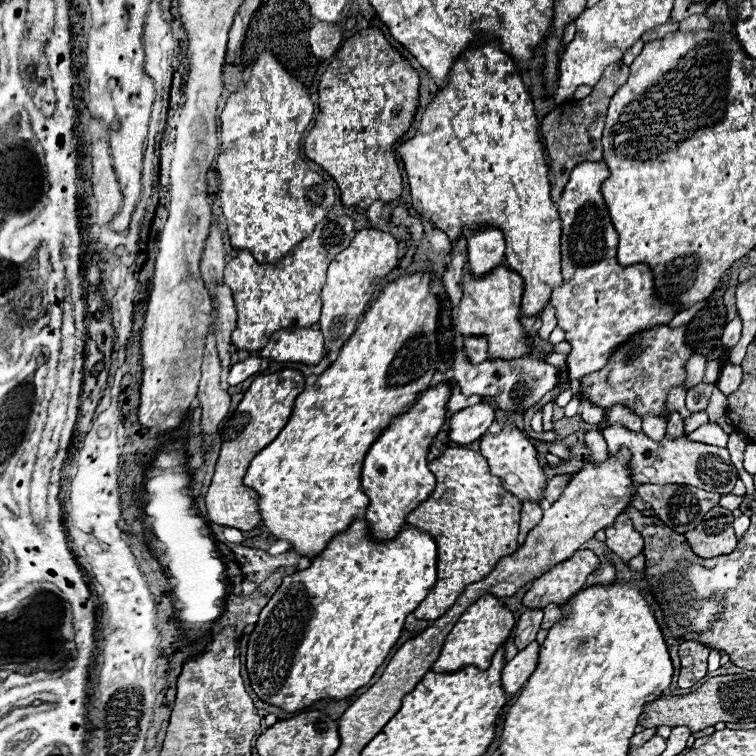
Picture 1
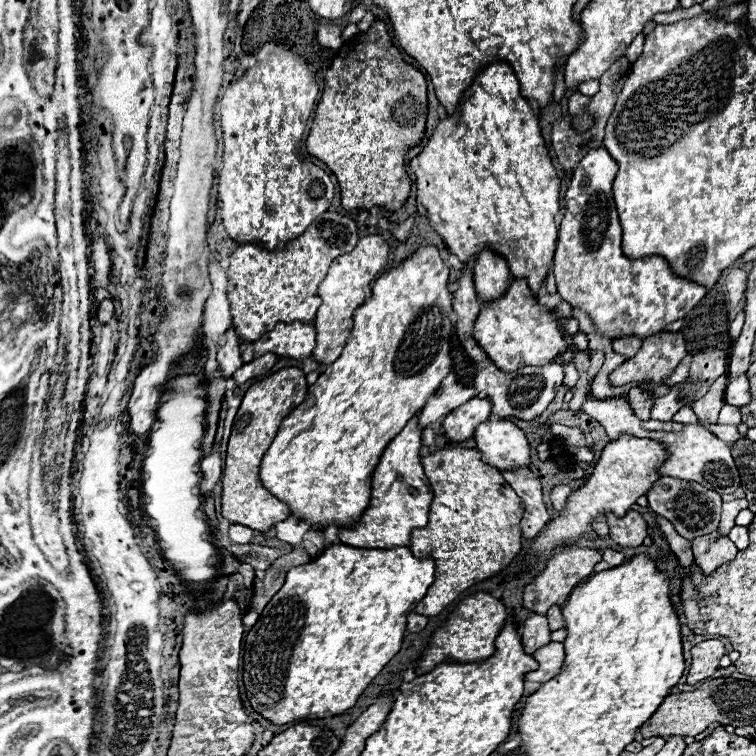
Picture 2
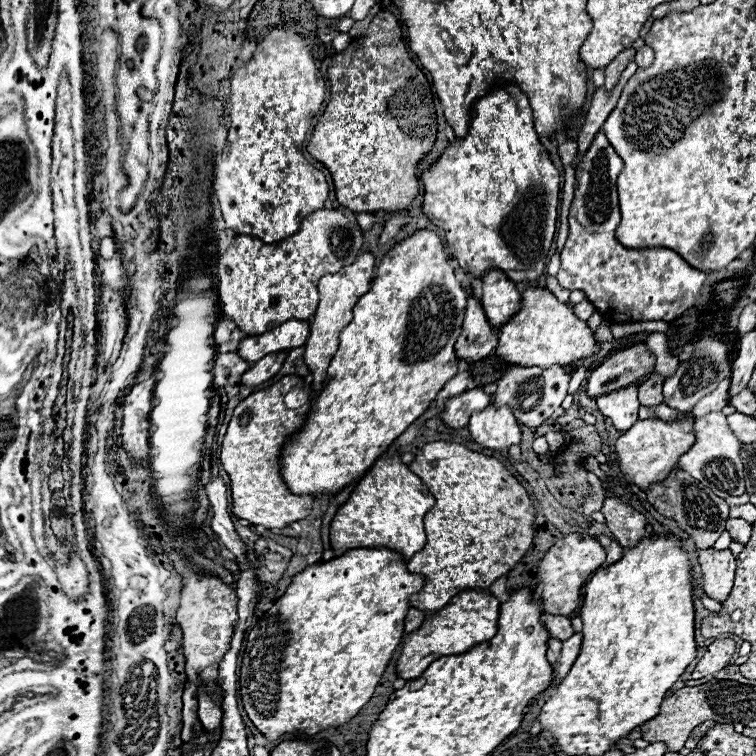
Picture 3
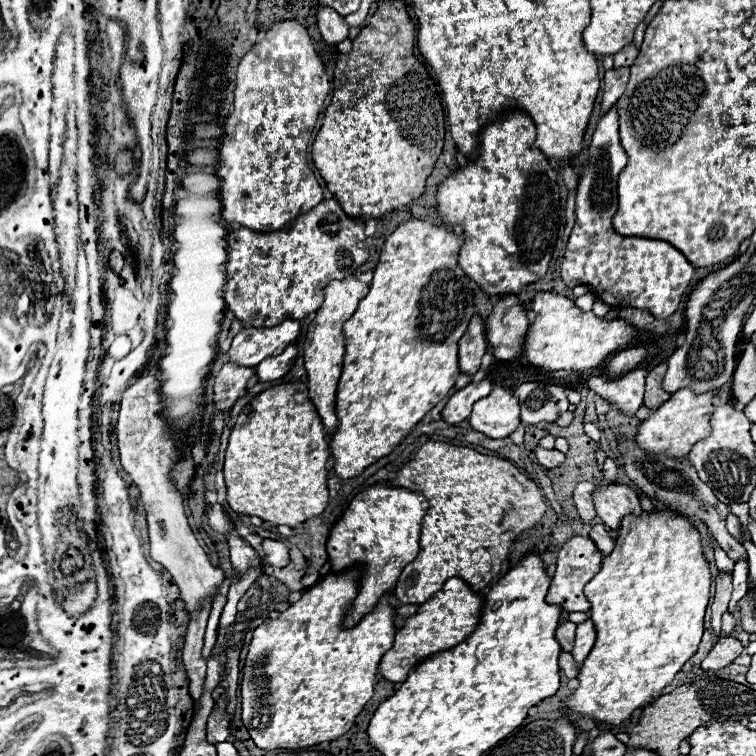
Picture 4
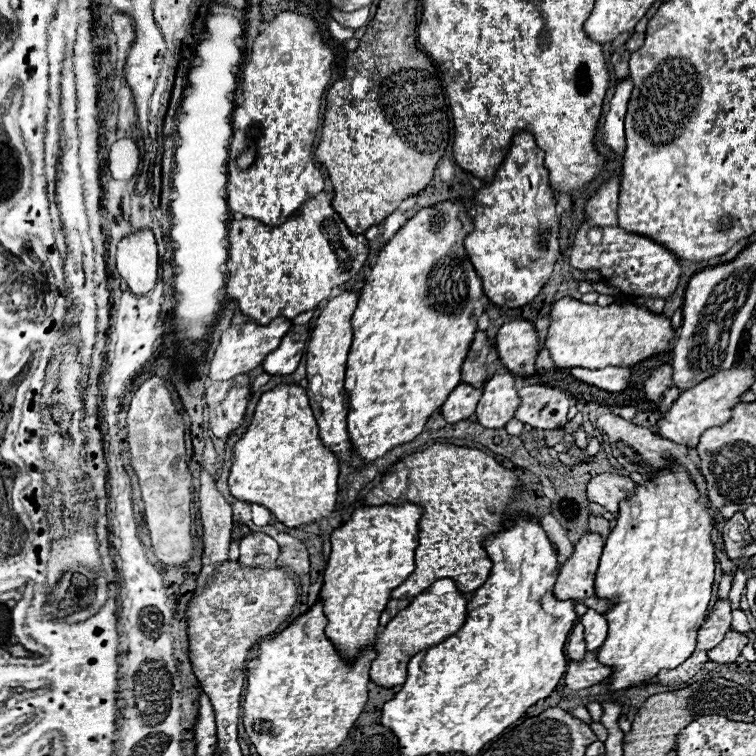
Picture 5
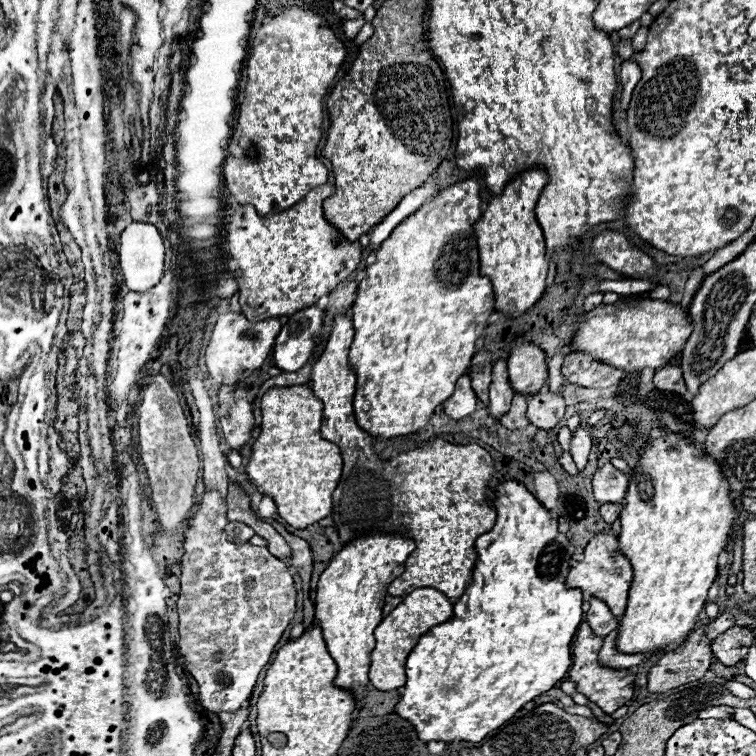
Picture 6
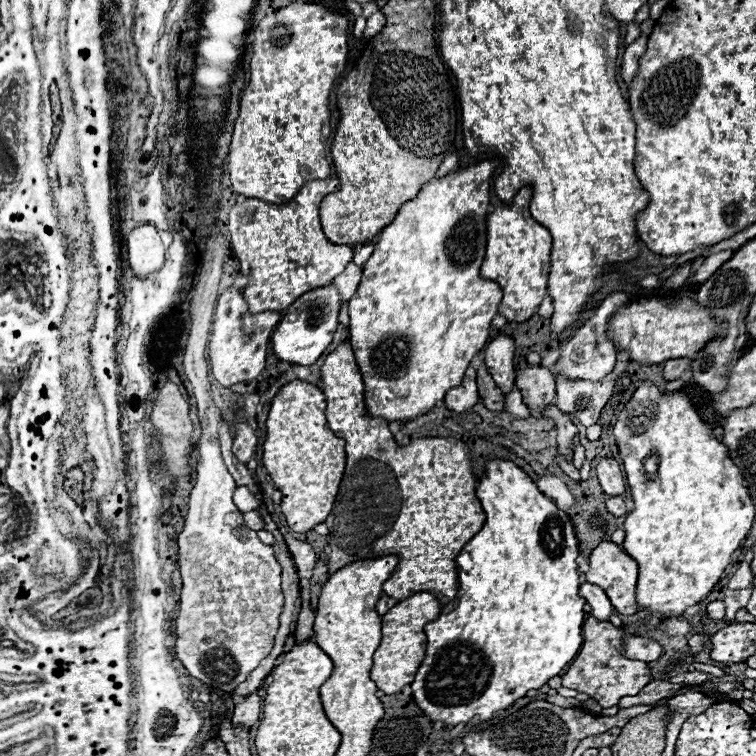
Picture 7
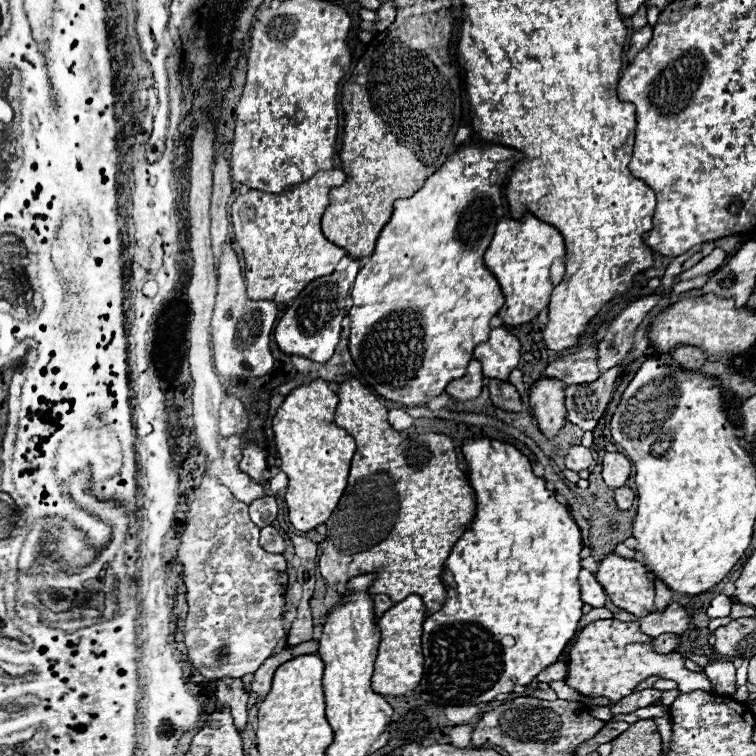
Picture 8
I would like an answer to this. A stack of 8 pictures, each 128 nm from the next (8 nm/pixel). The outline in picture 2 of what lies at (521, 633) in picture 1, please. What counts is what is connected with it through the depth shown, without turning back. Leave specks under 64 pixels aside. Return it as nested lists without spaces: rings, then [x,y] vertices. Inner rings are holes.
[[[534,614],[534,616],[526,618],[522,624],[520,640],[522,640],[522,648],[526,654],[532,654],[532,652],[536,652],[536,648],[548,644],[550,642],[550,630],[546,624],[546,616]]]

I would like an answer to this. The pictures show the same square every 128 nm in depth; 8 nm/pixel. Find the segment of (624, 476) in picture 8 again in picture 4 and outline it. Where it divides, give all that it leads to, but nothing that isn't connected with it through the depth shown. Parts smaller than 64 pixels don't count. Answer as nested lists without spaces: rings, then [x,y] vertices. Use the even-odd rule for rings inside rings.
[[[608,484],[598,488],[594,492],[594,504],[596,504],[598,516],[610,530],[618,530],[624,516],[642,514],[636,492],[626,484]]]

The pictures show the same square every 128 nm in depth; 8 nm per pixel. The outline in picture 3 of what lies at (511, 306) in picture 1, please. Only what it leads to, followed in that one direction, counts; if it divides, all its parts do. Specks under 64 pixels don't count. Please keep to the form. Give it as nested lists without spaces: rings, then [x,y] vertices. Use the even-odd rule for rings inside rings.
[[[528,288],[522,292],[520,310],[500,326],[496,356],[506,364],[532,364],[538,368],[550,368],[552,364],[568,366],[576,360],[588,358],[598,350],[594,334],[586,322],[578,320],[574,310],[558,302],[554,294],[540,288]]]

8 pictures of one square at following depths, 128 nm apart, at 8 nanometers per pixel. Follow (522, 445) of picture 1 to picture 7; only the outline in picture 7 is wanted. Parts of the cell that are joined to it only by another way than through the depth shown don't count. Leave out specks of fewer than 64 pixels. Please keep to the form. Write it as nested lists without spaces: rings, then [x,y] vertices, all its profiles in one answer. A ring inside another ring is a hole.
[[[508,336],[494,338],[484,350],[484,362],[504,396],[514,388],[514,342]]]

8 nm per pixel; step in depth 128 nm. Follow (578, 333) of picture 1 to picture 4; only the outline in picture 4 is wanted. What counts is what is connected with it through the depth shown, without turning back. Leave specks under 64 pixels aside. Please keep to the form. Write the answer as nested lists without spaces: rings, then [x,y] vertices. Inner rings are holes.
[[[616,106],[598,122],[588,156],[576,194],[576,222],[562,258],[562,280],[566,284],[578,280],[612,308],[638,308],[648,310],[654,318],[670,318],[680,300],[690,292],[696,268],[668,242],[624,238],[612,228],[612,218],[618,208],[616,182],[626,166],[626,152],[620,148],[618,138]]]

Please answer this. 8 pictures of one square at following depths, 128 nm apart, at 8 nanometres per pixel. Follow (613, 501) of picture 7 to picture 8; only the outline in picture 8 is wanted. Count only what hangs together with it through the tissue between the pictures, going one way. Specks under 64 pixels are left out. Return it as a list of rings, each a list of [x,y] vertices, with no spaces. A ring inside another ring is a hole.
[[[626,486],[626,488],[616,490],[616,492],[614,492],[614,500],[616,500],[616,506],[622,508],[622,510],[632,508],[632,502],[634,502],[634,492],[632,492],[632,488]]]

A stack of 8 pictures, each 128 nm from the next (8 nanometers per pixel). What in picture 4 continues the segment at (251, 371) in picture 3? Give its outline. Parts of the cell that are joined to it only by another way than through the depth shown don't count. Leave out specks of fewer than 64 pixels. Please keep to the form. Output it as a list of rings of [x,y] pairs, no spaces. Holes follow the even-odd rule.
[[[290,344],[280,356],[270,356],[270,358],[262,360],[256,366],[258,382],[272,382],[272,380],[282,378],[292,368],[294,358],[296,358],[296,344]]]

